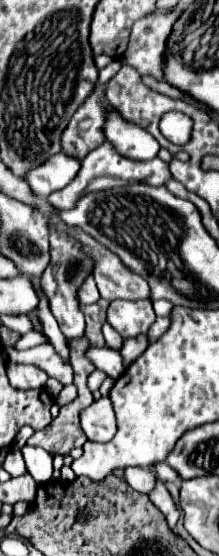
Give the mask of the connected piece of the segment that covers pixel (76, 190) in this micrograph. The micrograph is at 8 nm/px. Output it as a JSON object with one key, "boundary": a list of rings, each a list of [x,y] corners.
{"boundary":[[[106,141],[104,145],[100,145],[98,149],[90,151],[90,153],[84,157],[84,161],[82,161],[82,169],[78,171],[76,179],[74,179],[68,187],[64,187],[64,189],[52,193],[52,195],[48,197],[48,201],[52,201],[54,207],[58,207],[60,211],[64,211],[64,209],[72,209],[72,205],[82,197],[82,193],[102,191],[102,189],[112,189],[112,187],[130,185],[130,183],[164,185],[170,177],[172,177],[172,175],[168,173],[168,163],[160,161],[158,157],[152,159],[152,161],[134,161],[134,159],[122,157],[122,155],[114,149],[114,145],[112,145],[112,143],[108,145],[108,141]]]}

